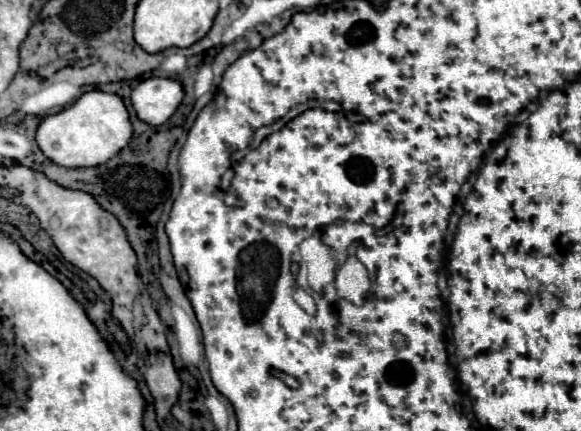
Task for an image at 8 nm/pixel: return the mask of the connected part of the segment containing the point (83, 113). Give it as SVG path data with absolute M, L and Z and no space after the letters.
M90 90L62 112L46 116L38 126L36 140L52 162L66 168L88 168L106 164L114 154L128 146L132 134L134 130L124 100L118 94Z

